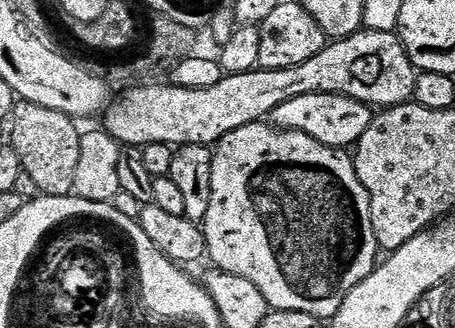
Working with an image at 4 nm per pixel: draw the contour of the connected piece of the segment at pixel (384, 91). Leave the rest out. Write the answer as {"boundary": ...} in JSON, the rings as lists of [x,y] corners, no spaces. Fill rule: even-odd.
{"boundary":[[[364,28],[344,39],[333,39],[325,43],[324,49],[314,58],[302,62],[302,66],[290,66],[286,70],[257,70],[243,72],[233,76],[224,74],[214,86],[206,86],[198,90],[177,88],[171,83],[148,84],[145,88],[132,86],[127,89],[124,100],[109,103],[102,113],[103,127],[115,138],[121,146],[147,144],[169,144],[179,146],[182,144],[215,145],[226,134],[238,130],[247,124],[261,123],[265,118],[271,117],[272,111],[282,102],[290,102],[290,98],[302,98],[302,94],[338,94],[349,96],[358,102],[367,104],[376,110],[394,108],[398,104],[407,104],[416,95],[416,78],[418,70],[410,62],[403,42],[396,32],[379,32]]]}

